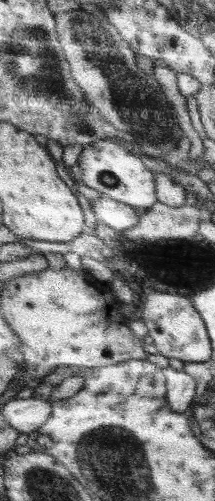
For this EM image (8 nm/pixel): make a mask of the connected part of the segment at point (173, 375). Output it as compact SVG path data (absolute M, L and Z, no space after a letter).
M172 366L165 369L167 387L169 388L168 400L175 412L188 412L199 389L199 382L186 370L178 370Z

